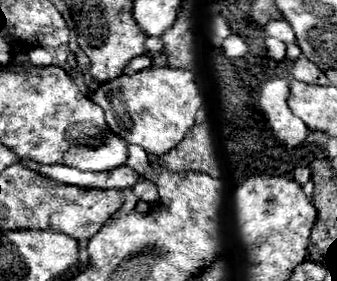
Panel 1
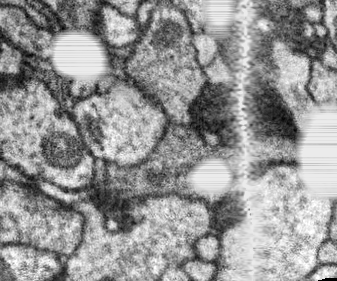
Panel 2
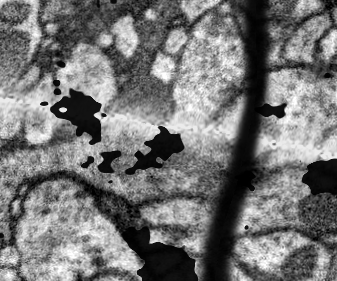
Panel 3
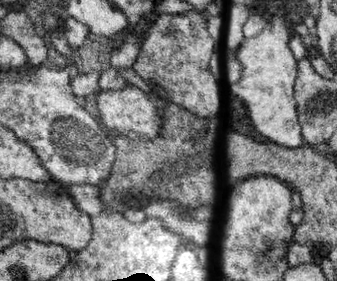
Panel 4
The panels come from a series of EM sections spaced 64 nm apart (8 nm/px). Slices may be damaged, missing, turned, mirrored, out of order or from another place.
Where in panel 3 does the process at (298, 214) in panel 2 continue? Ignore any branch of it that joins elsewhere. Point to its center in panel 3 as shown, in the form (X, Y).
(65, 240)

